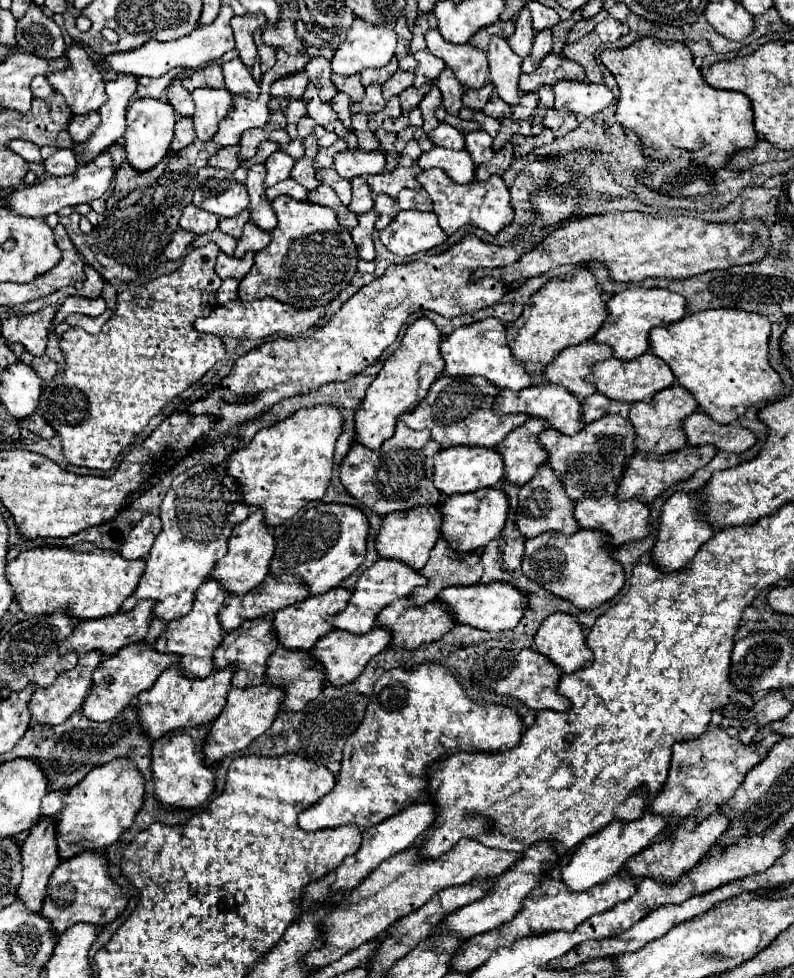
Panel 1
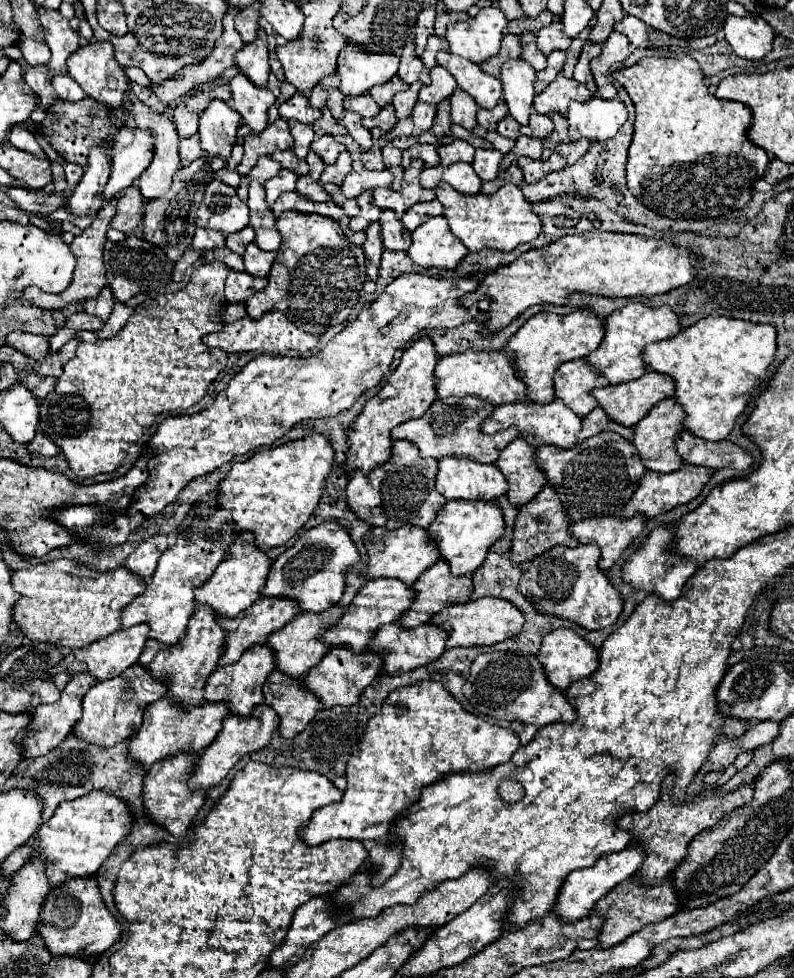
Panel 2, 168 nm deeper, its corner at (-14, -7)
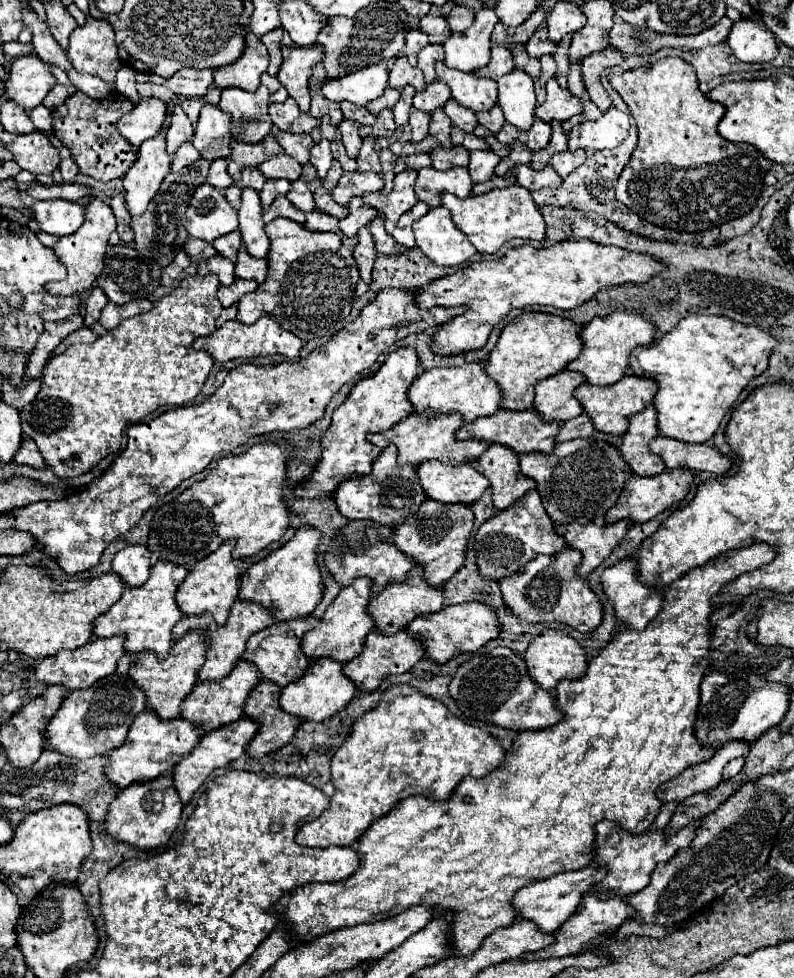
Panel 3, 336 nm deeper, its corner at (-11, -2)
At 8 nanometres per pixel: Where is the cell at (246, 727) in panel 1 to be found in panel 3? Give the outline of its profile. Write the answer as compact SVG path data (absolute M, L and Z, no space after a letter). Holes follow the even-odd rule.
M243 715L239 721L231 723L231 725L221 725L219 729L207 733L201 737L201 741L197 743L197 747L187 755L183 757L177 765L175 765L175 771L173 771L173 783L175 783L175 789L181 797L183 803L189 803L191 795L203 785L203 781L219 767L227 767L233 759L241 757L247 749L247 745L251 743L251 739L255 737L255 733L259 731L259 723L253 721L249 715Z

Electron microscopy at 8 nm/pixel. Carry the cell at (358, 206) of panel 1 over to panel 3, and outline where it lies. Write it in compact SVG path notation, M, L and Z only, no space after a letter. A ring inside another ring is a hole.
M353 197L351 203L349 203L349 215L345 219L339 221L339 227L345 235L353 237L357 235L357 231L365 225L369 225L373 221L373 217L377 215L375 207L369 207L361 201L361 197Z

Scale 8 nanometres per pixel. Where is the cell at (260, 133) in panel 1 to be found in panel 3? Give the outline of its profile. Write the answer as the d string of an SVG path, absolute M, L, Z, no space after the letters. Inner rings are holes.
M231 141L231 161L229 161L229 175L239 181L239 173L243 167L257 167L261 165L261 161L265 161L269 155L273 153L279 153L281 147L279 143L273 145L275 151L267 149L265 141L259 141L259 143L243 143L243 141Z

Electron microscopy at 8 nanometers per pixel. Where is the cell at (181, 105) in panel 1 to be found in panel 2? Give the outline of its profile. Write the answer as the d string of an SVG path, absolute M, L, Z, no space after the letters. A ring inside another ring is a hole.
M180 102L174 108L172 122L176 124L176 130L178 130L178 136L180 138L190 138L190 136L198 134L198 114L190 112L184 102Z

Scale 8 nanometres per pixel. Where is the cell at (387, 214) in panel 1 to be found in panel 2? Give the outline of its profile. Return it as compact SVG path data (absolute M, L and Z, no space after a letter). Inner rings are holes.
M390 210L382 212L380 218L380 226L382 226L382 244L386 250L408 250L410 248L410 234L408 230L402 226L402 222L396 218L396 214L392 214Z

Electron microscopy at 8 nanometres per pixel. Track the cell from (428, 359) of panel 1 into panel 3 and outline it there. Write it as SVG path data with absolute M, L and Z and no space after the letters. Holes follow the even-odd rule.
M399 347L397 351L389 353L387 361L375 375L361 379L351 389L347 401L335 409L331 429L323 437L323 457L309 481L295 489L297 497L321 497L323 493L333 493L345 479L371 473L371 465L379 457L381 449L367 441L367 433L387 431L413 413L413 403L407 397L407 389L417 377L419 369L421 365L417 351L413 347Z

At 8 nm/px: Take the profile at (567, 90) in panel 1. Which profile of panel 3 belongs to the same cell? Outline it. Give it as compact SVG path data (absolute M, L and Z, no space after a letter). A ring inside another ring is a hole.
M609 107L597 121L585 121L569 131L569 149L611 149L627 137L629 115L617 107Z

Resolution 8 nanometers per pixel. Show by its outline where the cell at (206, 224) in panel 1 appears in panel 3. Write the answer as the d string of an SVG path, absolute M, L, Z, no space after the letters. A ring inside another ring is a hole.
M189 237L187 243L185 243L185 249L183 249L187 255L191 255L191 261L199 263L201 259L207 259L207 257L213 257L217 251L213 249L211 243L207 241L201 241L201 239L193 239Z

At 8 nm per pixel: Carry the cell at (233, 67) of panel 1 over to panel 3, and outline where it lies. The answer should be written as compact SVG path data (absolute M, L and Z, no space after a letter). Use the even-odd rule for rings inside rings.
M239 87L223 89L219 107L233 117L233 137L243 143L259 143L265 135L271 133L271 117L267 113L269 89L259 87L249 93Z

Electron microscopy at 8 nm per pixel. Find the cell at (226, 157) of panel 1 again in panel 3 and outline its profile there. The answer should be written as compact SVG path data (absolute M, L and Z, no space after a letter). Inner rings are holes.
M215 159L211 163L209 175L207 175L207 183L217 187L217 189L221 189L221 191L227 189L233 183L233 179L227 173L227 163L229 163L229 159Z

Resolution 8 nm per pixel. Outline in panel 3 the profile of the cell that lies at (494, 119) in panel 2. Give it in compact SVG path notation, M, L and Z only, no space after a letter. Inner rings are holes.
M495 103L489 111L481 111L481 113L477 113L477 119L479 119L479 123L485 125L491 133L497 133L497 131L503 127L503 123L505 123L503 111L499 109L497 103Z

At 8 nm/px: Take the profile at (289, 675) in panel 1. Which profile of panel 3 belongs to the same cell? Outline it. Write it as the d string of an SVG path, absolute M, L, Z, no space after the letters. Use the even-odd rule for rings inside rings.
M259 681L245 703L245 713L261 725L257 735L249 743L249 753L255 757L283 747L287 741L291 741L297 727L301 725L299 717L281 709L279 697L281 689L277 683Z

